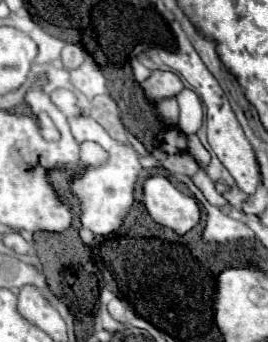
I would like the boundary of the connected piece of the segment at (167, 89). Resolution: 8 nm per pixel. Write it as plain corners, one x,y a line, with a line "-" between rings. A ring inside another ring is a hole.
153,71
151,77
145,83
141,83
141,87
143,87
143,91
145,91
145,95
149,99
157,101
161,97
173,97
173,95
177,95
183,89
183,83
171,71

